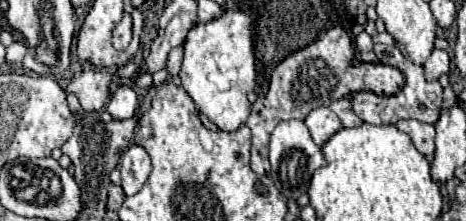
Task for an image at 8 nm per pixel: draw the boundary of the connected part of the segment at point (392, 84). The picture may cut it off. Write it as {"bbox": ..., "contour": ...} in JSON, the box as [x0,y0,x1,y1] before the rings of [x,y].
{"bbox":[247,26,403,174],"contour":[[[335,26],[329,32],[325,32],[319,40],[309,44],[307,48],[287,56],[271,74],[269,92],[263,100],[253,102],[251,116],[247,120],[247,126],[253,134],[253,146],[251,146],[251,170],[255,174],[269,174],[269,158],[267,158],[267,146],[269,136],[273,128],[291,118],[305,120],[305,116],[317,108],[317,106],[329,106],[333,100],[345,98],[351,92],[369,90],[379,96],[391,96],[399,92],[403,86],[403,74],[387,64],[359,64],[353,66],[355,58],[355,44],[351,36],[341,28]]]}

